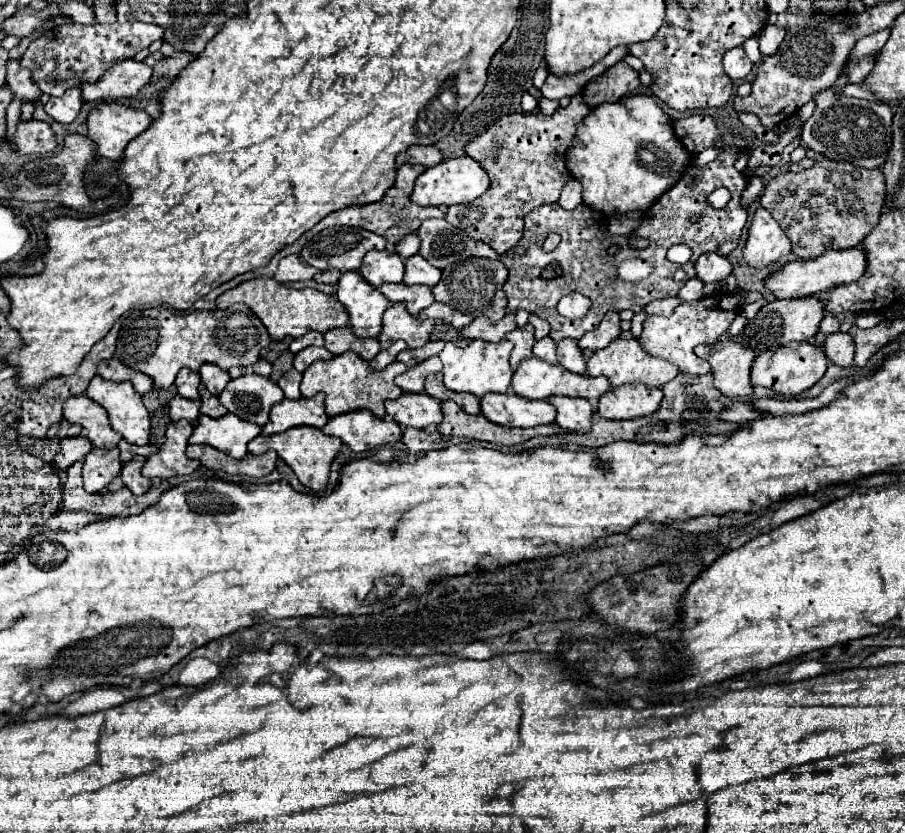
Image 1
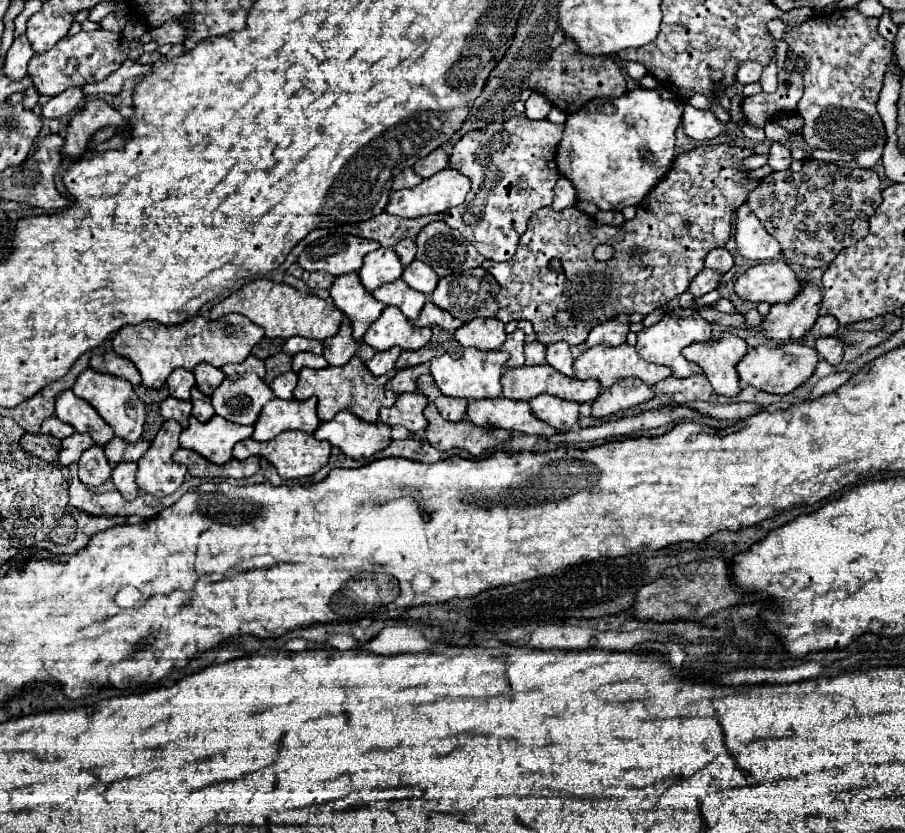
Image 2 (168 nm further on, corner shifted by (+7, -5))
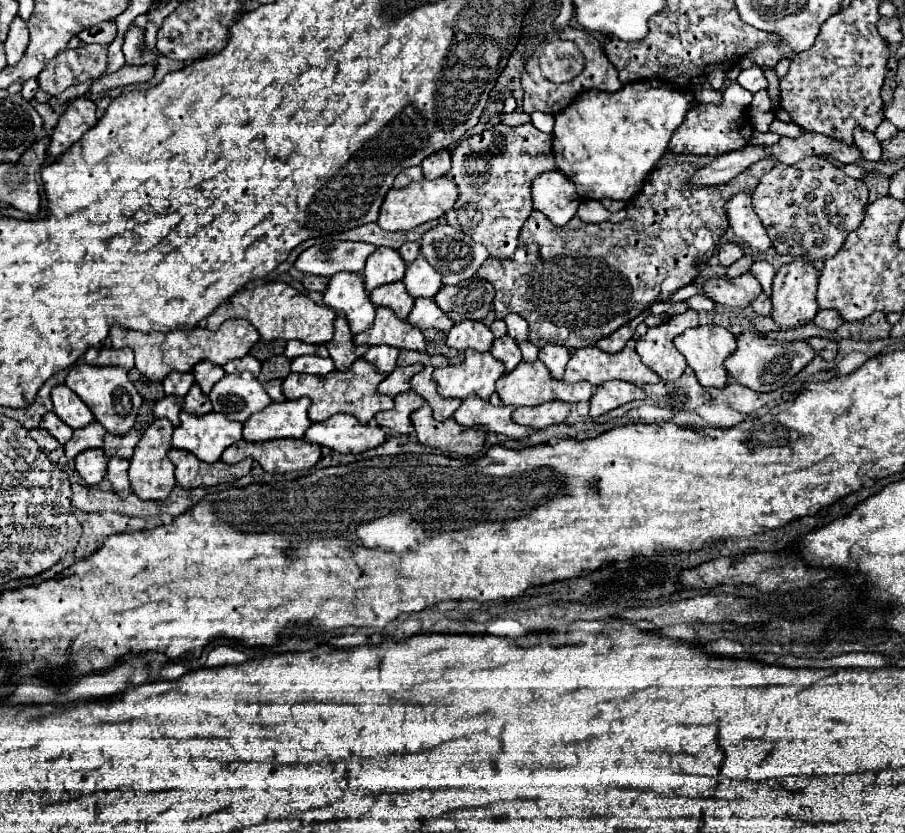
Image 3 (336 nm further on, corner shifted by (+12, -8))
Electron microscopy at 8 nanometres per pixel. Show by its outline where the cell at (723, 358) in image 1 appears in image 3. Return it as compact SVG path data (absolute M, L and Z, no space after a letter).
M698 326L674 338L678 352L696 372L704 388L724 388L728 372L724 360L736 350L736 338L722 326Z

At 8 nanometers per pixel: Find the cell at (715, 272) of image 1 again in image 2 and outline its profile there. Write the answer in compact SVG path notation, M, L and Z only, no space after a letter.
M723 247L713 249L713 251L707 255L707 259L705 259L705 267L709 267L709 269L719 269L721 273L727 273L727 271L733 267L733 255L731 255L727 249L723 249Z

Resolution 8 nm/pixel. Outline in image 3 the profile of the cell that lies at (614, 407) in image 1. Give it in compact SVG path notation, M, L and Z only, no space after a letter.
M610 380L596 388L594 396L590 398L590 416L598 418L622 404L628 404L632 400L642 400L644 390L636 384L622 382L622 380Z

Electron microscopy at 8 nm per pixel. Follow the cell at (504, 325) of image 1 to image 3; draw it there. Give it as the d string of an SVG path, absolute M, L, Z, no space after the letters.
M464 320L460 324L454 324L448 332L446 344L456 350L476 350L476 352L488 352L494 342L494 336L490 328L484 322L472 322Z

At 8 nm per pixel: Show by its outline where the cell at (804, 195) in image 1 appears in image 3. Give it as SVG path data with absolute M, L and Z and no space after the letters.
M806 158L794 166L778 162L768 174L760 178L760 184L752 192L752 206L778 254L790 256L792 260L824 262L842 248L848 234L862 222L868 206L868 186L862 180L846 176L842 170L822 158Z

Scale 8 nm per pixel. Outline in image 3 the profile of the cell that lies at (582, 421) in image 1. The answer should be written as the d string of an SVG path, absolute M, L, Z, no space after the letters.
M544 402L538 406L516 408L512 414L512 420L532 430L542 430L542 428L550 428L564 422L568 412L570 412L570 404L566 402Z

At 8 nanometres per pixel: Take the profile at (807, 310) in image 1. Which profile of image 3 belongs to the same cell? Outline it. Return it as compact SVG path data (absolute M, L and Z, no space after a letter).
M790 262L782 264L782 268L774 276L774 294L772 294L772 320L778 324L778 328L798 328L804 324L810 324L818 312L816 304L816 268L810 262Z

